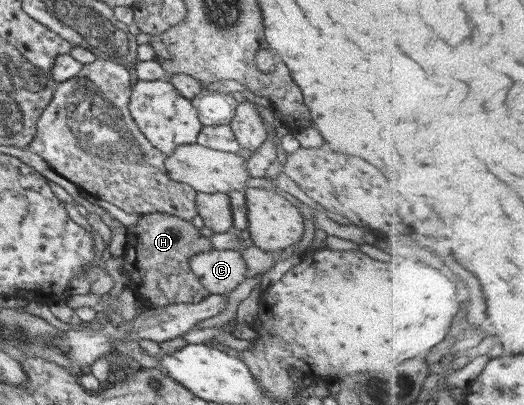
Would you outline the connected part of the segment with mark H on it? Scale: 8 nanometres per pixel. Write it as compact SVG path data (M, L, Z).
M146 213L137 215L140 219L135 225L126 227L125 246L122 253L123 271L129 277L129 290L141 301L142 305L150 308L164 307L173 303L198 303L209 296L209 291L202 287L198 278L192 273L189 266L189 257L197 253L204 253L212 249L212 244L208 238L200 234L198 228L192 226L189 221L184 221L180 217L166 213Z

